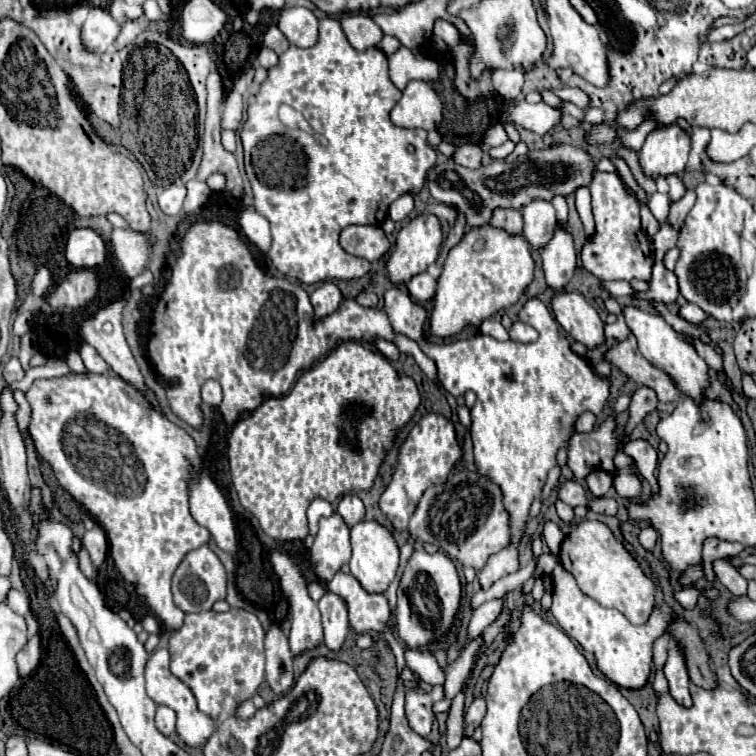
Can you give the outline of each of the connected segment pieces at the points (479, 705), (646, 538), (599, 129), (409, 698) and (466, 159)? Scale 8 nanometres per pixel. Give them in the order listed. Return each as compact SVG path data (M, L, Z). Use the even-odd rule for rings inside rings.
M474 698L474 702L466 708L466 724L464 724L464 734L474 734L476 726L482 722L486 714L486 702L484 698Z
M648 526L648 528L642 528L640 530L640 544L646 550L652 550L656 546L656 538L658 538L658 532L656 532L654 526Z
M602 124L602 126L596 126L596 128L592 128L590 130L590 134L588 134L588 140L590 142L612 142L614 140L614 128L610 128L610 126L606 126L606 124Z
M408 692L406 694L406 718L410 722L410 728L426 738L432 730L434 712L432 712L432 698L426 692Z
M464 144L456 150L452 160L460 166L466 166L466 168L480 168L482 158L484 158L484 152L476 144Z

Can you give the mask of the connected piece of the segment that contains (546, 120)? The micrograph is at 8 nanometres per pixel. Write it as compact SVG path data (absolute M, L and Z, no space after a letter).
M520 102L512 106L512 114L510 114L510 122L522 124L524 128L540 136L548 134L554 126L560 124L560 120L562 120L562 110L546 102L538 102L538 104Z

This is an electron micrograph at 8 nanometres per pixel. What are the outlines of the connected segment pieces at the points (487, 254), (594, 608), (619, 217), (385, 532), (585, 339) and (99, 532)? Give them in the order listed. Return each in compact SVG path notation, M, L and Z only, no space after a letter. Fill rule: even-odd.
M492 224L470 228L448 252L444 262L434 296L434 310L430 314L430 332L444 338L458 334L464 326L478 328L482 320L516 304L532 278L534 260L530 254L530 244L522 234L510 234Z
M560 564L552 572L552 614L558 624L566 630L570 638L574 638L586 652L596 656L596 664L600 672L624 688L640 688L646 684L650 668L652 668L652 644L664 634L672 622L672 610L654 608L650 620L644 626L634 626L626 620L626 616L618 610L604 608L596 600L588 598L580 592L576 580L570 572L566 572Z
M594 170L592 182L592 214L596 230L582 246L582 264L600 280L650 280L652 252L648 236L640 226L640 204L626 192L624 182L614 172Z
M360 520L350 530L350 540L352 540L352 558L350 558L352 576L368 592L384 592L390 586L390 582L396 578L400 564L400 546L394 538L394 532L376 520Z
M556 292L552 310L558 324L578 342L594 348L604 342L604 322L580 292Z
M96 524L92 530L86 530L82 544L86 546L86 550L90 552L90 558L94 562L96 568L100 568L100 564L106 558L106 550L108 550L108 540L106 540L106 532Z

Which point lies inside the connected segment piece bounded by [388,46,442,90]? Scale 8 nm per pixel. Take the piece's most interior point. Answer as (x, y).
(404, 66)

